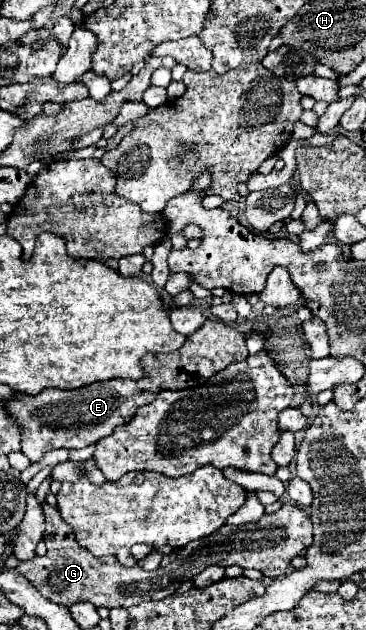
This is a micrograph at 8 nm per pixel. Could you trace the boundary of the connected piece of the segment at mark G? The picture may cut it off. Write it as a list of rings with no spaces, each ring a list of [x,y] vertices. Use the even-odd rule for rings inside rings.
[[[46,502],[42,504],[44,518],[46,518],[46,530],[44,530],[44,542],[48,552],[44,556],[36,556],[28,564],[18,564],[16,572],[28,578],[38,592],[64,606],[72,606],[76,602],[92,602],[94,606],[104,608],[132,608],[146,600],[162,600],[170,594],[174,594],[182,582],[192,580],[196,574],[200,574],[210,564],[222,564],[222,566],[242,566],[242,568],[254,568],[260,570],[264,576],[282,578],[288,572],[290,560],[298,556],[302,550],[310,546],[312,540],[312,522],[308,518],[308,512],[298,504],[282,504],[282,508],[274,514],[264,514],[258,522],[242,524],[242,526],[222,526],[214,534],[188,542],[184,548],[178,550],[178,558],[170,562],[168,566],[162,566],[154,572],[146,572],[140,566],[122,566],[114,556],[92,556],[86,548],[82,548],[76,542],[72,526],[68,526],[60,512]]]

